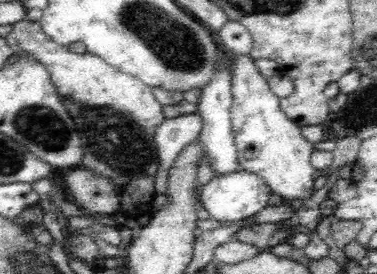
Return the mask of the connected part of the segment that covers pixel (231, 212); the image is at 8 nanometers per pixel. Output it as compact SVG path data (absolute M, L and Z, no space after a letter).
M239 170L231 174L213 177L204 185L201 194L204 209L208 211L210 218L219 223L230 223L249 218L260 210L268 207L271 197L271 189L256 174L250 174Z

